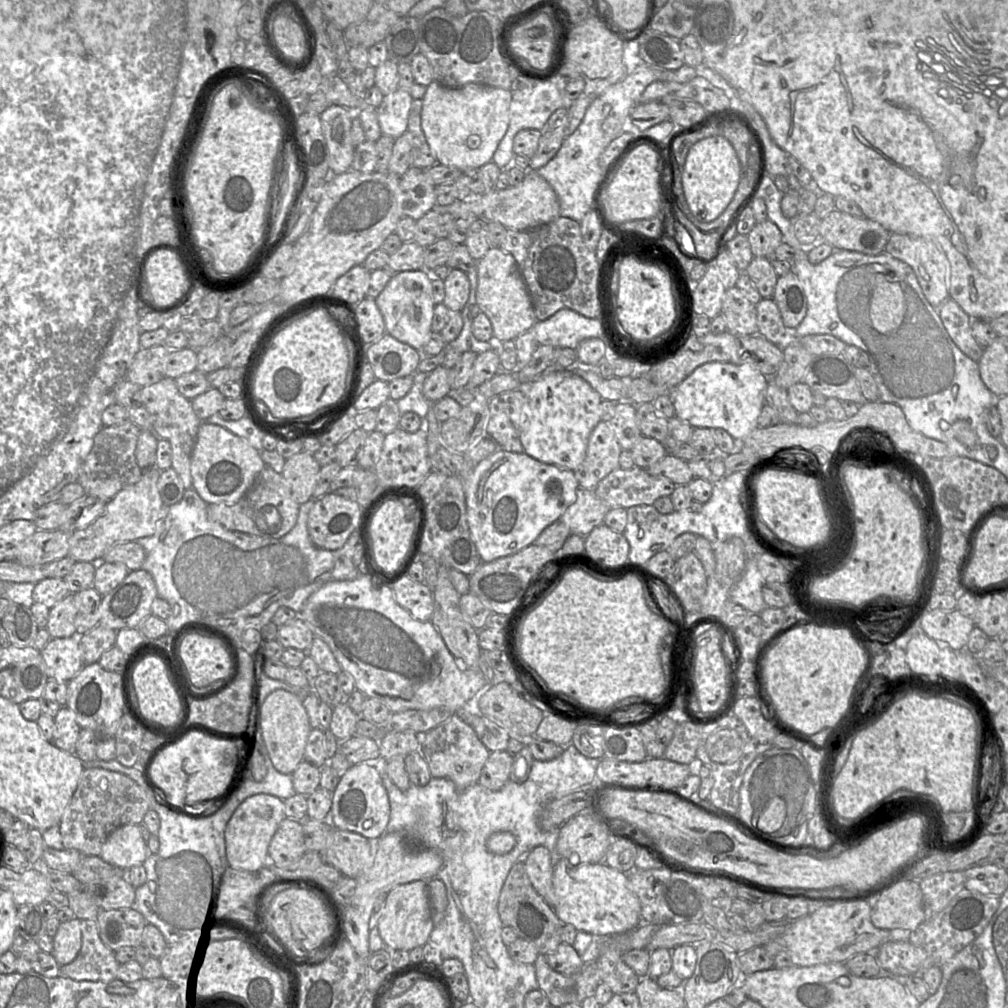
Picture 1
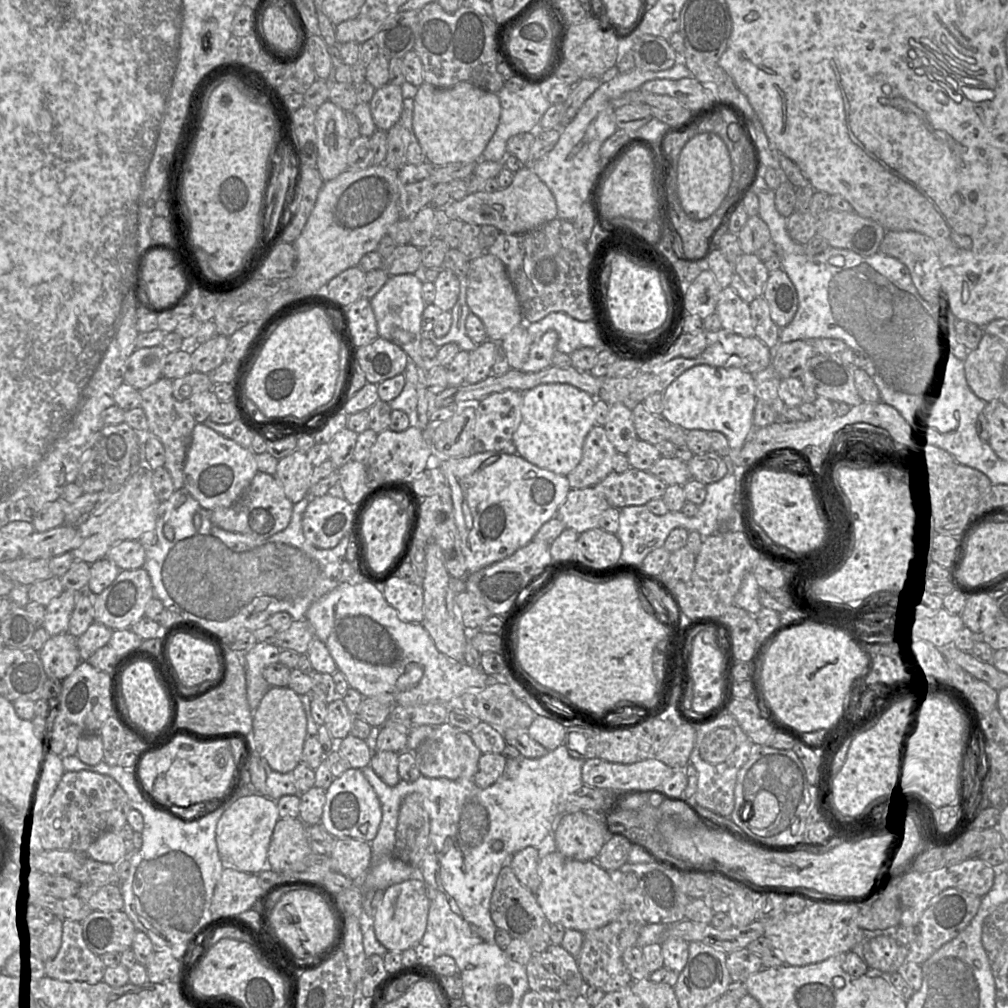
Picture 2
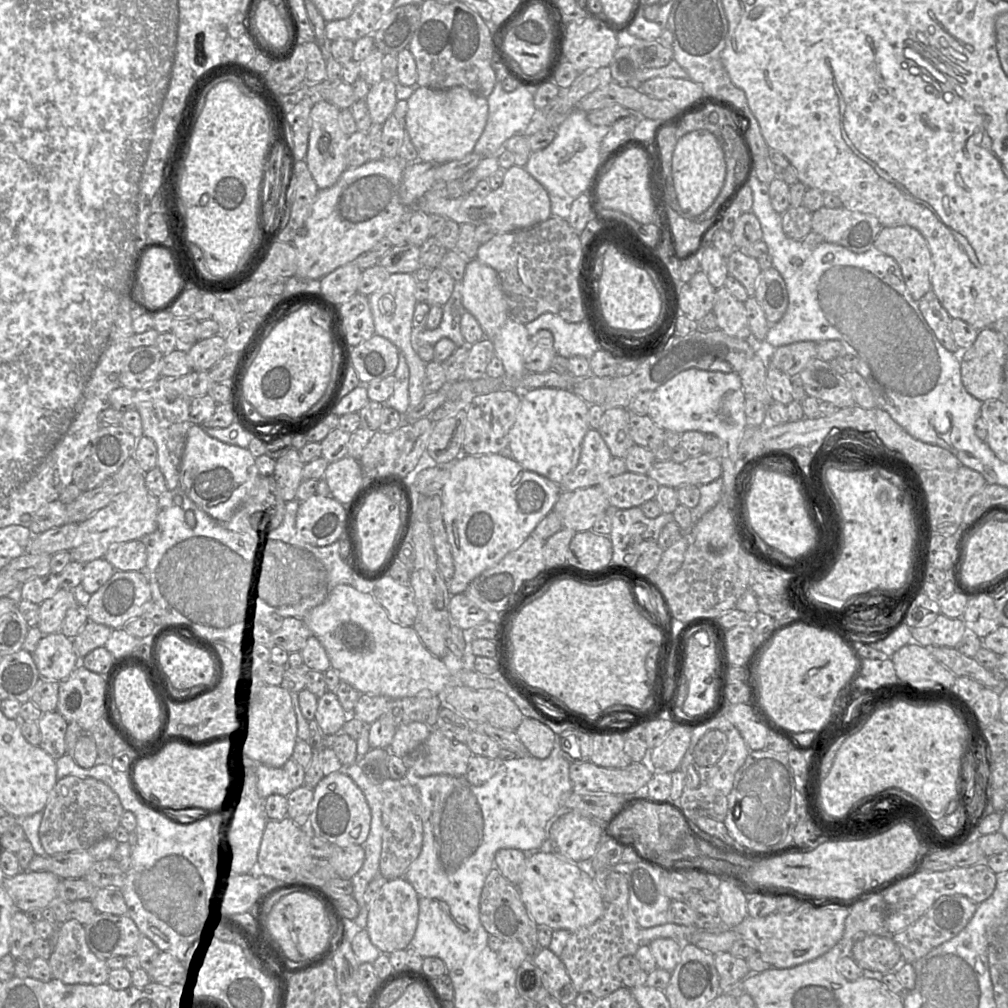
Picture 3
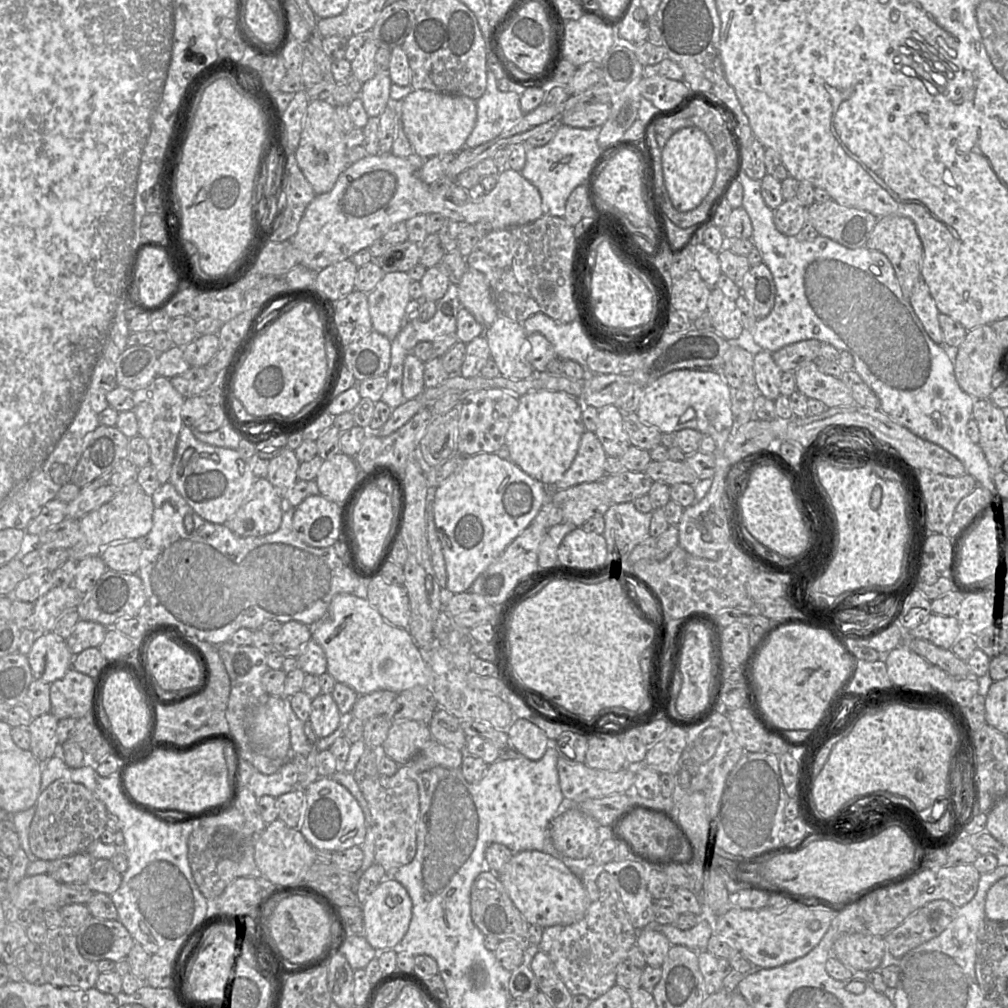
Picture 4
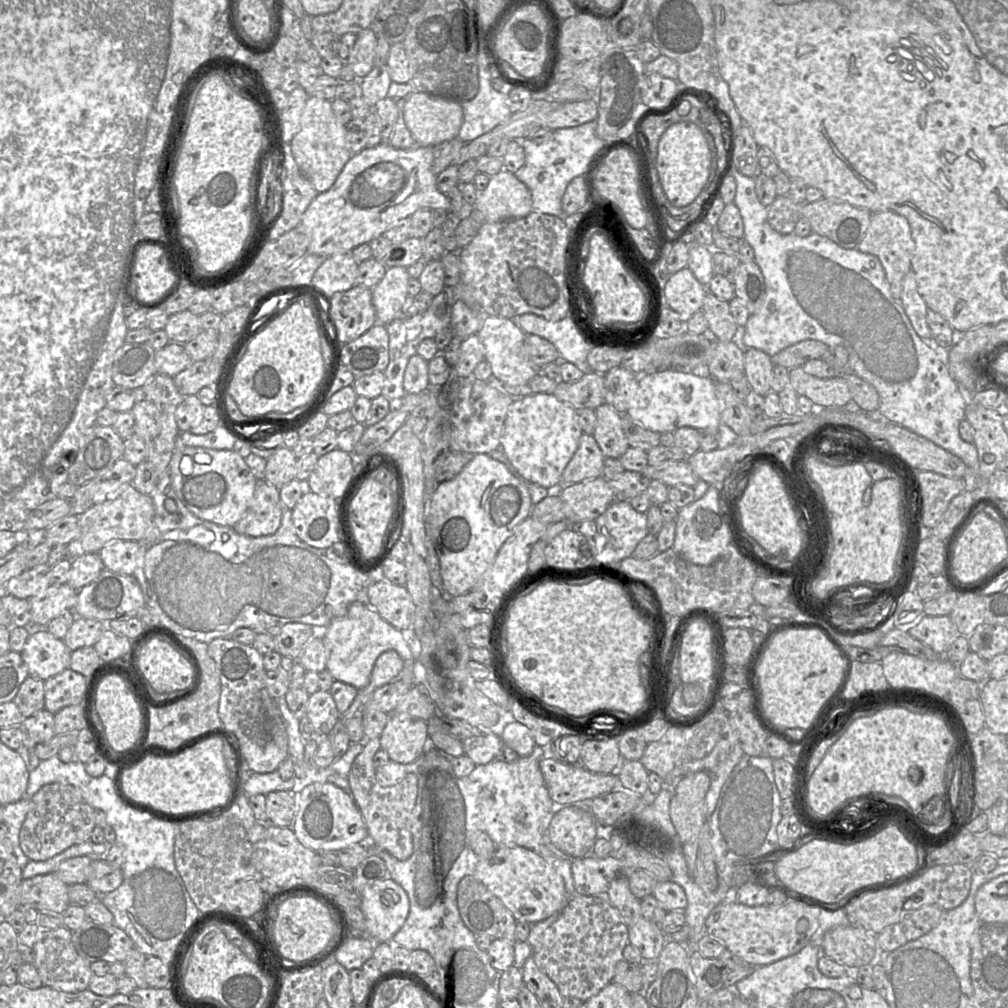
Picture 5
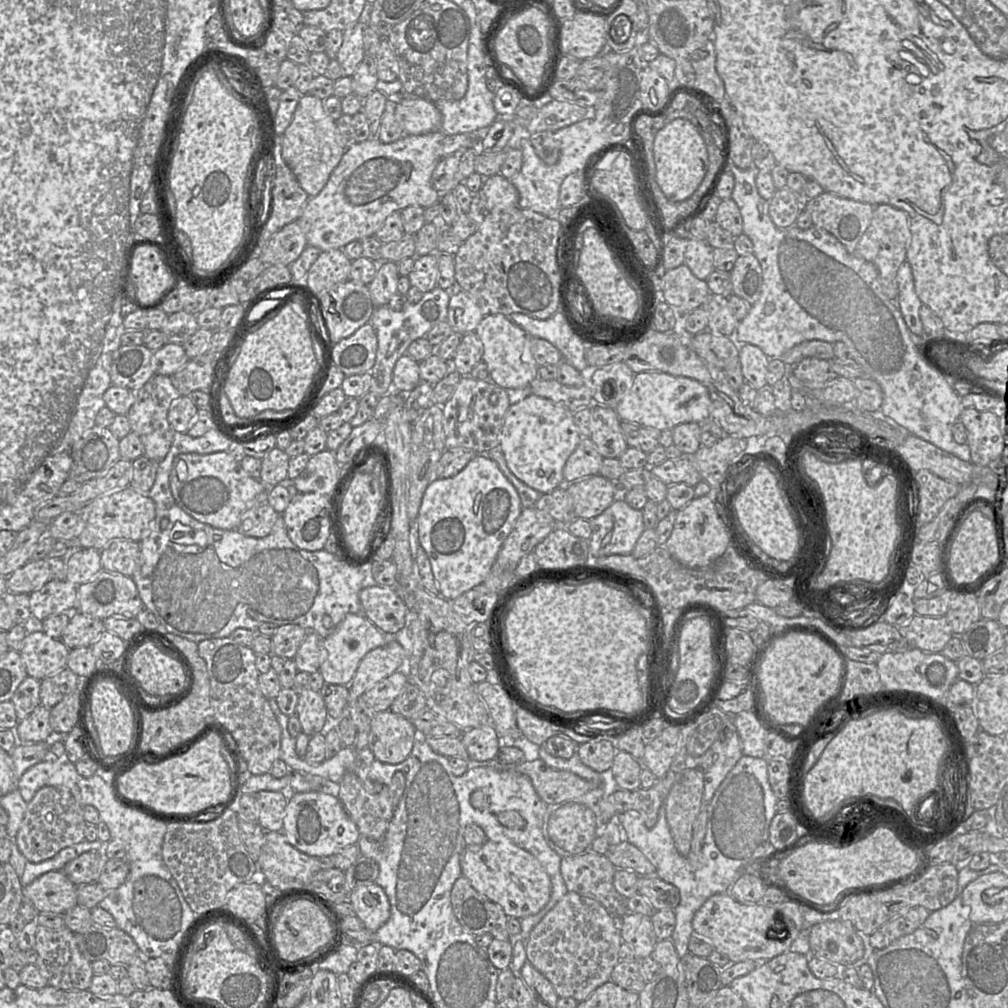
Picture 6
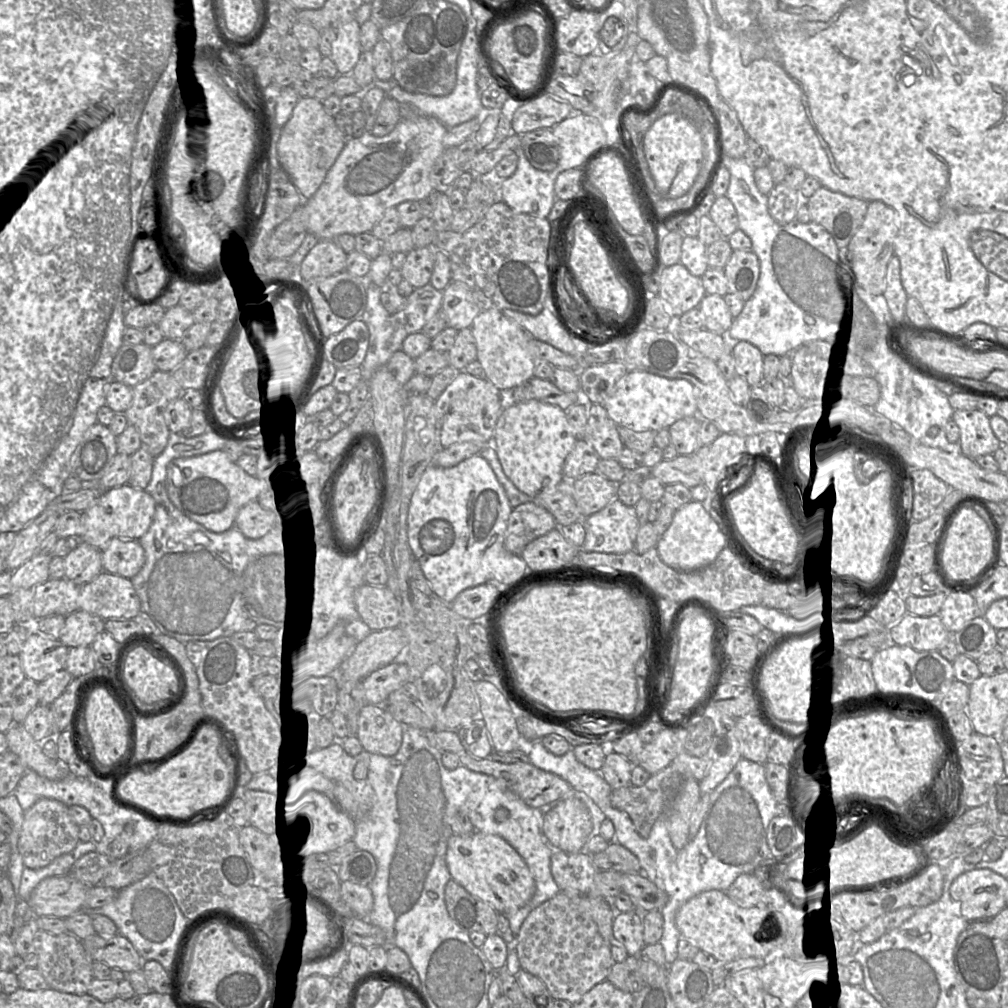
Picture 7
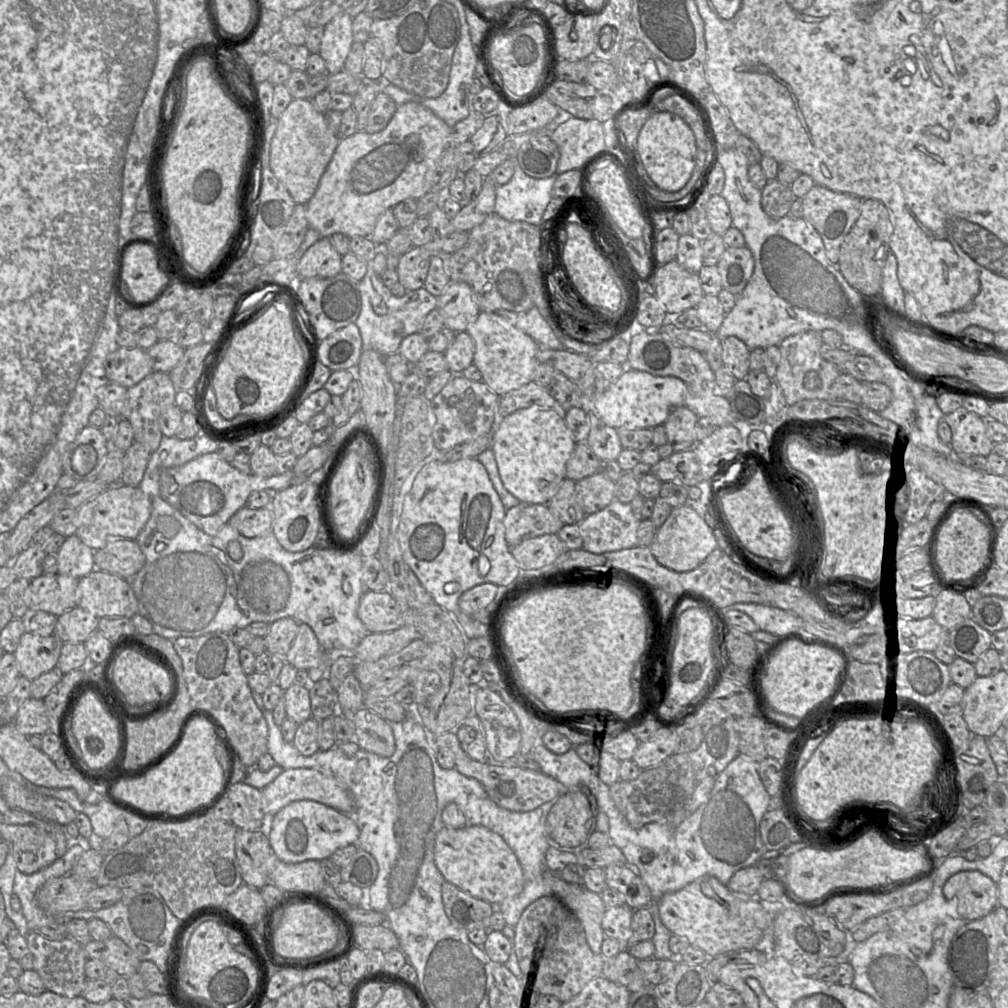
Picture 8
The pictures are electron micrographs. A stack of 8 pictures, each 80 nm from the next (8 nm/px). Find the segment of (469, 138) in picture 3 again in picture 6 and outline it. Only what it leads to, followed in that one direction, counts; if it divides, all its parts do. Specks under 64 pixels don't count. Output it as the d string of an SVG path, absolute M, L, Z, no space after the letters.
M404 97L397 103L396 120L405 135L424 135L441 129L442 116L435 103Z

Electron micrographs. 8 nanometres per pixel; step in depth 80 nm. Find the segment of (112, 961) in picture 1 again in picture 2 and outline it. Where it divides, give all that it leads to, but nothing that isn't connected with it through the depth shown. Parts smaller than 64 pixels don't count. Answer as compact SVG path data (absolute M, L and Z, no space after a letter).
M63 920L64 931L62 945L56 957L49 961L48 977L67 982L87 982L97 984L104 979L106 965L101 957L94 954L87 946L80 922L74 920Z

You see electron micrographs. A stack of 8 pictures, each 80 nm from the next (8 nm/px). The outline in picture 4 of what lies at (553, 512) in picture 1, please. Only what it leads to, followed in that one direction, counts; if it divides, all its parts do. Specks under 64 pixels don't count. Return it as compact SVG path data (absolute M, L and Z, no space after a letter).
M496 453L476 454L464 457L462 464L435 489L433 501L434 522L441 542L447 570L446 599L448 595L468 591L476 578L484 572L488 566L502 554L506 547L533 522L543 504L549 500L547 486L529 476L514 462L501 459Z

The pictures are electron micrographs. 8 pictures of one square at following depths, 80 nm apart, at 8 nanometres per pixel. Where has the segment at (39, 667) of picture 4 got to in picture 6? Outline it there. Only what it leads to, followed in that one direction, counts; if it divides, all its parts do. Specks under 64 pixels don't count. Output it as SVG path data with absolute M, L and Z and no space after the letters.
M43 631L26 635L20 656L27 676L43 680L66 668L70 649Z

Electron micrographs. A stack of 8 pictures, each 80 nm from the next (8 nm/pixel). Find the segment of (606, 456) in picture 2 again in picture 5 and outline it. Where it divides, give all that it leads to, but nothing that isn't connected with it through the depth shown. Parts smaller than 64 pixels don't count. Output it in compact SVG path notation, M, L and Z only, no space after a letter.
M583 434L579 446L566 466L563 484L575 484L603 475L605 455L593 434Z

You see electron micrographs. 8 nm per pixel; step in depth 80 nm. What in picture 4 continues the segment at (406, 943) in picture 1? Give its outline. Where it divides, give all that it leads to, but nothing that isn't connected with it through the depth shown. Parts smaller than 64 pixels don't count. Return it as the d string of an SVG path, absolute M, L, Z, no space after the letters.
M387 877L361 904L363 935L377 951L397 949L409 928L413 904L406 888L393 877Z

